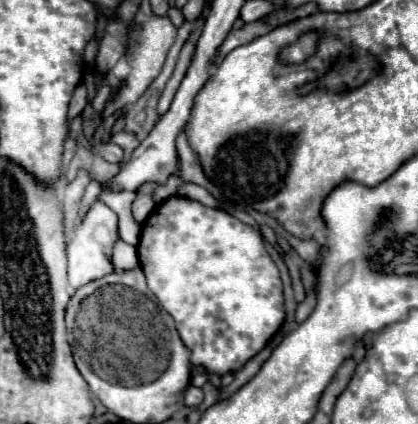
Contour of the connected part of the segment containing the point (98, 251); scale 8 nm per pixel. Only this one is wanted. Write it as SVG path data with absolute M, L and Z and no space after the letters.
M97 199L83 217L81 225L75 229L71 243L67 245L68 278L71 287L79 289L91 279L99 279L107 275L107 271L113 271L111 249L115 239L117 239L117 215L103 201Z

